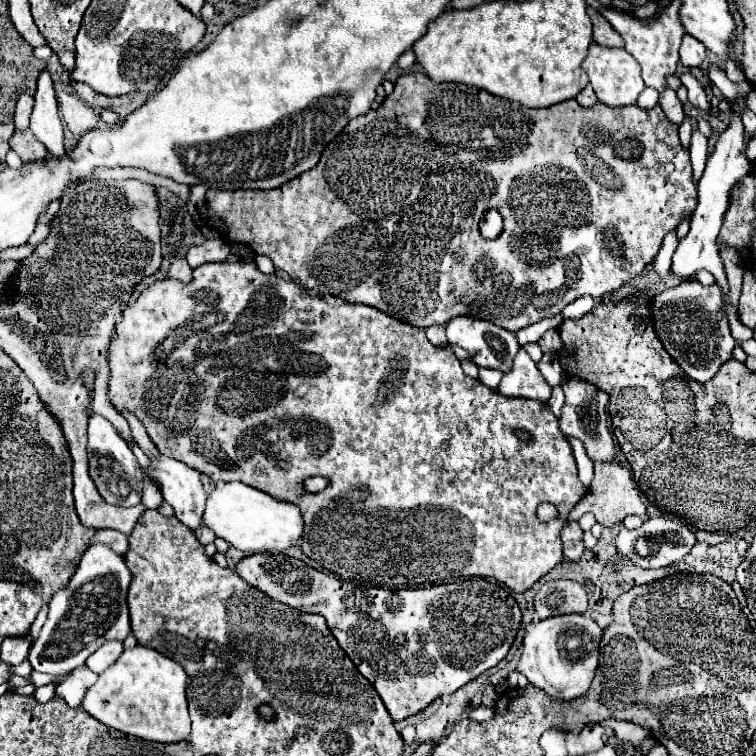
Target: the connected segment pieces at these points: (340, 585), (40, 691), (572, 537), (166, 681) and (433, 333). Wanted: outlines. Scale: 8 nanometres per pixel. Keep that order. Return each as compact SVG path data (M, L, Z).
M283 553L249 555L237 563L235 571L245 583L271 599L303 613L323 615L337 643L357 665L359 673L373 683L395 723L419 713L435 697L455 693L483 671L495 667L507 655L523 621L523 613L509 591L485 583L485 579L459 579L455 583L439 583L431 587L361 587L359 581L337 579L335 575L321 573Z
M43 685L43 687L37 687L33 697L37 703L47 703L51 697L55 695L55 685Z
M569 521L563 527L563 553L565 553L565 559L579 559L583 551L585 551L583 529L577 521Z
M147 645L125 649L121 657L107 667L97 683L87 689L81 709L99 723L145 741L175 743L185 741L191 731L187 711L187 673L179 663Z
M437 325L437 327L429 327L425 329L427 331L427 339L437 345L437 347L445 347L447 345L447 337L445 337L445 327L443 325Z

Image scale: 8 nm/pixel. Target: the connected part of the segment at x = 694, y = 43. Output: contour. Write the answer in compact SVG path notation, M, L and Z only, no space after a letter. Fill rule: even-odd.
M685 35L683 43L681 43L681 49L679 49L679 55L681 55L681 63L685 67L699 67L703 63L703 59L707 57L707 49L695 37Z

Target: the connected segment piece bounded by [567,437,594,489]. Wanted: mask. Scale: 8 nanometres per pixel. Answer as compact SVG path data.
M567 437L567 441L571 443L573 455L575 455L575 459L577 459L579 480L587 489L589 489L594 475L594 463L589 459L589 455L587 455L587 451L585 451L585 447L583 447L583 443L581 443L579 439Z

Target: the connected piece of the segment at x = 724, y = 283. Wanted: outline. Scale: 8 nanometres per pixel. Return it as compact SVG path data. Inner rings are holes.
M737 95L733 101L731 101L731 109L733 109L733 115L731 115L731 123L729 127L719 135L717 139L717 145L713 149L713 153L709 155L707 159L707 167L703 171L703 177L699 181L699 205L697 209L693 211L693 219L691 219L691 231L689 235L677 245L675 253L673 253L673 265L671 265L671 271L675 277L679 277L681 281L687 281L687 279L693 279L701 269L708 269L714 275L715 282L720 286L723 297L723 309L727 313L727 321L729 321L729 327L731 327L731 335L737 343L743 343L743 341L749 341L753 339L753 331L743 327L735 307L731 305L729 301L729 281L727 281L727 275L725 275L725 269L723 269L723 261L719 257L719 251L715 247L715 239L719 235L719 229L721 229L721 223L723 223L723 215L727 211L727 203L729 203L729 191L733 187L733 183L741 177L745 177L749 171L751 171L751 161L747 159L745 155L745 149L747 149L747 141L743 137L743 121L741 121L741 115L743 111L747 109L747 95Z

